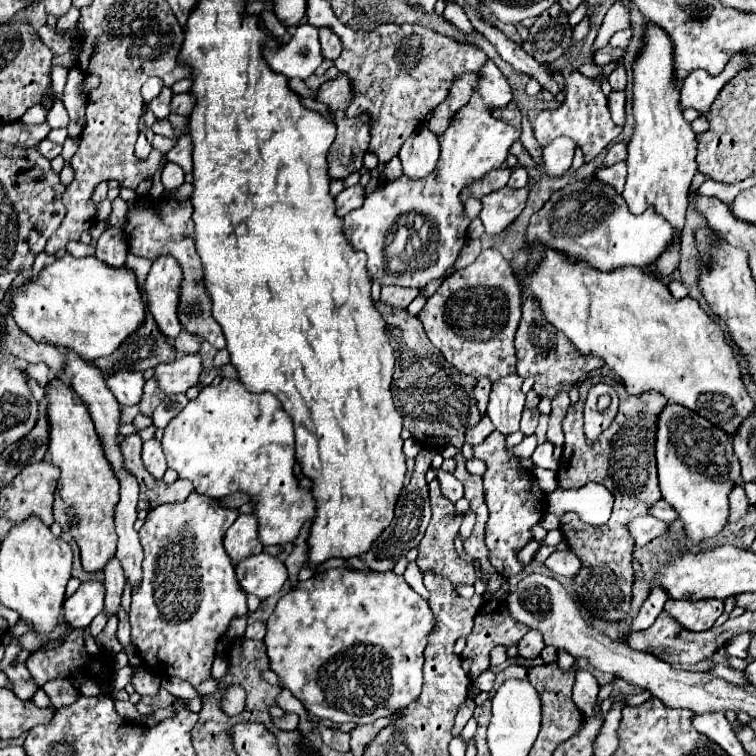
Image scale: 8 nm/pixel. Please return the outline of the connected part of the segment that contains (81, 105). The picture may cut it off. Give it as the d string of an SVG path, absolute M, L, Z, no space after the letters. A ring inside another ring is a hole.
M71 68L69 70L69 80L67 80L67 86L65 86L65 94L63 94L63 104L69 112L69 126L67 126L67 132L69 132L69 138L77 138L85 126L85 104L87 104L87 98L79 92L79 82L83 80L83 72L79 68Z

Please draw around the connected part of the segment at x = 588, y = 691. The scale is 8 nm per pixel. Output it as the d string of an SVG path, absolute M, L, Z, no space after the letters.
M577 670L577 680L572 689L572 699L575 706L585 714L593 716L597 714L597 694L599 694L599 682L591 672Z

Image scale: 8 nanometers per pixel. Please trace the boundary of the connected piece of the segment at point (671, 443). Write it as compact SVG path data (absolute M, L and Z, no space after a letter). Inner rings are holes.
M669 404L665 412L661 412L659 430L657 430L657 468L659 468L659 486L663 498L673 504L679 520L683 522L685 536L693 544L703 544L721 534L725 524L729 522L729 492L737 482L741 482L741 466L733 452L731 436L721 432L715 424L709 424L697 412L681 406Z

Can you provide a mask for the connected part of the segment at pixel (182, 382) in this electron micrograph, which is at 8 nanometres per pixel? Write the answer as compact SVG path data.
M189 354L169 364L157 364L155 380L165 394L181 394L199 382L199 372L201 372L199 354Z

